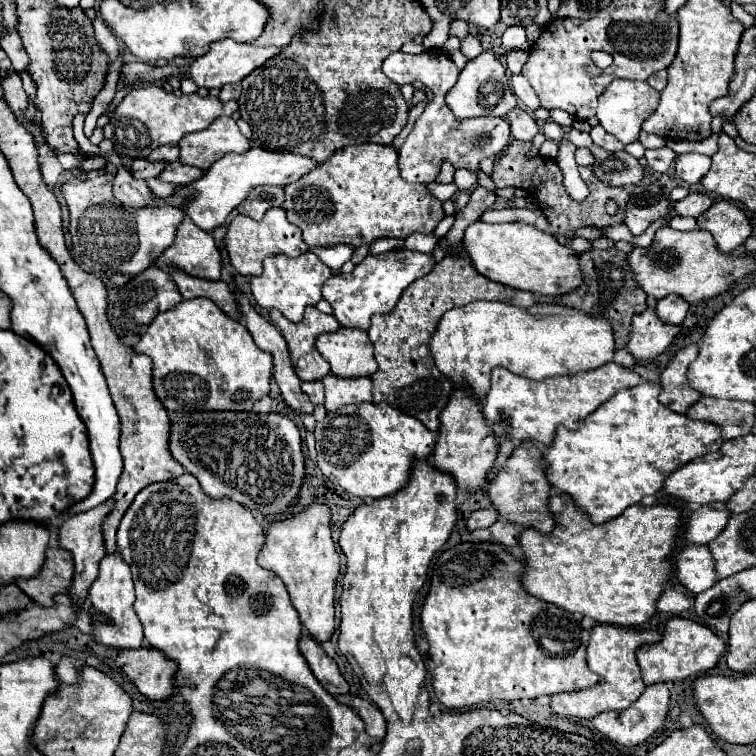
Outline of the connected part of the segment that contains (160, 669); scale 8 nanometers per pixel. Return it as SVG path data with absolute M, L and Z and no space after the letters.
M154 648L120 650L116 666L148 700L166 700L174 694L176 664Z

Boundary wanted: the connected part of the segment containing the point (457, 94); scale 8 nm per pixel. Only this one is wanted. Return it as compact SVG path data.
M482 52L474 60L468 60L464 70L460 72L456 86L446 94L446 104L458 120L472 116L504 118L516 106L516 96L510 90L510 80L506 76L506 68L502 66L502 62L492 52Z

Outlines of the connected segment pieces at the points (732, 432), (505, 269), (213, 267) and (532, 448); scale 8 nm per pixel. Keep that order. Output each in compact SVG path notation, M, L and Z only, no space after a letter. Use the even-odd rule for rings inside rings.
M702 396L686 412L686 416L720 426L724 440L732 440L732 438L744 436L752 430L754 404L752 402L738 402L738 400L722 400L722 398Z
M478 220L466 228L464 246L468 256L472 258L474 268L482 276L512 286L516 290L562 296L574 292L582 284L578 254L570 246L560 244L556 236L546 234L536 226L524 222L486 224Z
M188 216L184 218L184 222L178 228L174 244L158 258L158 266L160 268L178 266L180 270L184 270L192 276L198 274L200 278L206 278L206 280L220 280L220 252L214 244L214 238L212 238L210 232L204 232L202 228L196 228L196 224L192 224L192 220L188 220Z
M522 442L500 468L500 472L488 484L488 498L502 520L508 520L522 528L536 528L540 532L552 532L554 520L546 504L552 486L544 474L544 462L540 460L540 450L534 442Z

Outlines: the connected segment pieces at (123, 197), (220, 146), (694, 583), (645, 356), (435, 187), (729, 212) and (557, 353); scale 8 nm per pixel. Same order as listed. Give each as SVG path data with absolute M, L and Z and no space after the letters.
M118 168L118 174L114 178L114 196L120 204L140 208L148 202L152 202L152 192L146 186L144 180L136 180L128 170Z
M220 116L210 128L180 140L180 162L208 170L222 154L244 154L250 142L242 136L234 118Z
M686 546L676 556L678 582L692 594L704 592L716 584L714 558L706 546Z
M646 308L632 320L628 350L636 360L652 360L670 346L678 332L680 326L660 322L654 308Z
M438 182L428 184L428 190L430 190L438 200L442 200L442 202L454 198L456 192L458 192L458 188L456 188L454 184L438 184Z
M720 200L698 216L698 228L714 236L720 252L732 252L752 234L752 220L732 202Z
M480 300L448 310L438 324L436 334L432 336L430 346L432 346L430 352L440 372L446 374L456 384L456 388L468 386L478 398L482 398L488 392L490 372L496 366L504 366L512 374L530 380L544 380L550 376L578 374L584 370L600 368L606 362L612 362L614 358L614 332L608 320L592 318L586 312L580 312L578 308L568 308L562 304L534 304L532 308L520 308L506 302Z

